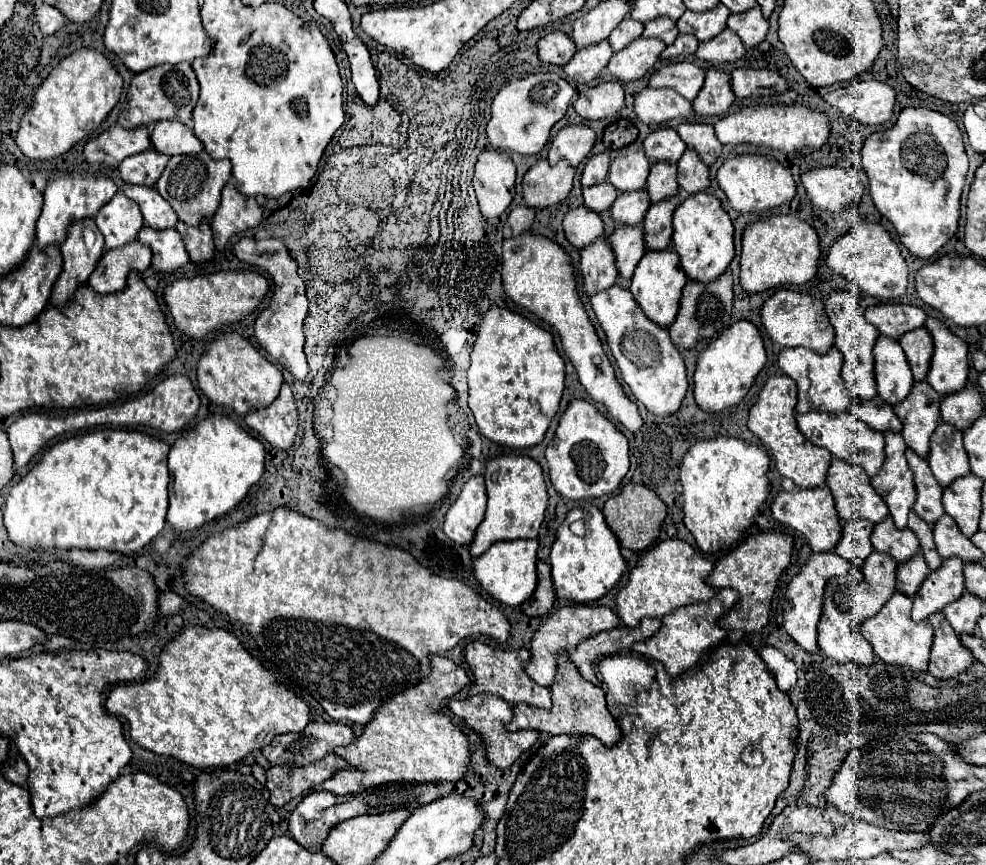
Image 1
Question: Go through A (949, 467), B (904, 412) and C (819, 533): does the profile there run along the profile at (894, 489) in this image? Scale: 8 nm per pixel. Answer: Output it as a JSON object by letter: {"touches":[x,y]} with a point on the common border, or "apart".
{"A":"apart","B":{"touches":[903,439]},"C":"apart"}

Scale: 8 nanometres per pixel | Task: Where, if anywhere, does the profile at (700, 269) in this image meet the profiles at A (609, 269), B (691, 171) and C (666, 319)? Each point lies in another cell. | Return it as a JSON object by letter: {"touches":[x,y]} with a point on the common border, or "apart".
{"A":"apart","B":{"touches":[696,191]},"C":{"touches":[680,263]}}

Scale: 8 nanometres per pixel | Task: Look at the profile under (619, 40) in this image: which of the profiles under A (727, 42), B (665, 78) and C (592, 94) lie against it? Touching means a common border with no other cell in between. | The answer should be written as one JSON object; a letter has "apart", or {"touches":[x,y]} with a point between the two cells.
{"A":"apart","B":"apart","C":"apart"}

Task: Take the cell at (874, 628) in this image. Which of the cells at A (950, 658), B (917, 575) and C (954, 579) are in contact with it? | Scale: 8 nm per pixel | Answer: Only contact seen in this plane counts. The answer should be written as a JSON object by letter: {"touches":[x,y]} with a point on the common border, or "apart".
{"A":{"touches":[931,642]},"B":{"touches":[904,593]},"C":{"touches":[911,616]}}

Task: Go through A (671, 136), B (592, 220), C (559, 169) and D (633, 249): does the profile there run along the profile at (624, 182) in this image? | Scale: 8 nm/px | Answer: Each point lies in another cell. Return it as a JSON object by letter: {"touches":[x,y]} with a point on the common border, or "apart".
{"A":{"touches":[647,156]},"B":"apart","C":"apart","D":"apart"}

